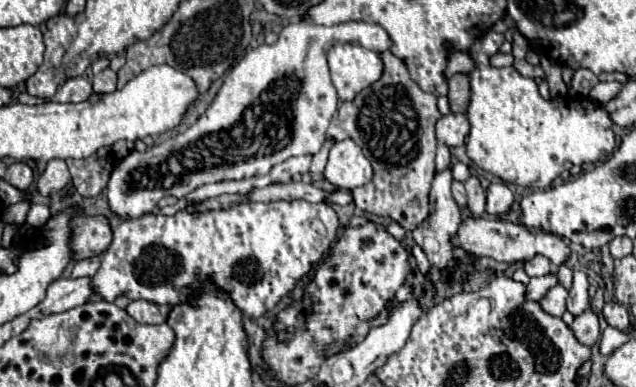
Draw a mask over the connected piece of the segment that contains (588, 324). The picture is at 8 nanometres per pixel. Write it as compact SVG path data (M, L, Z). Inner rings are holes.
M588 309L588 311L584 311L580 317L576 317L570 329L572 329L574 337L576 337L582 345L586 345L586 347L596 345L596 343L598 343L598 339L600 339L600 331L598 331L598 317L596 317L590 309Z

